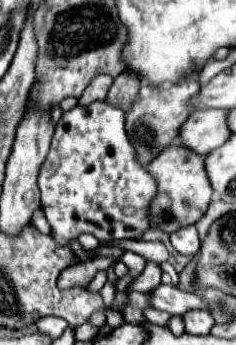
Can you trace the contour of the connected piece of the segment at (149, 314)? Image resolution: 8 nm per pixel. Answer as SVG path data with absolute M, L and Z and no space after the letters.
M148 308L144 311L144 317L147 321L153 324L166 326L167 322L171 318L171 315L166 312L156 310L154 308Z

